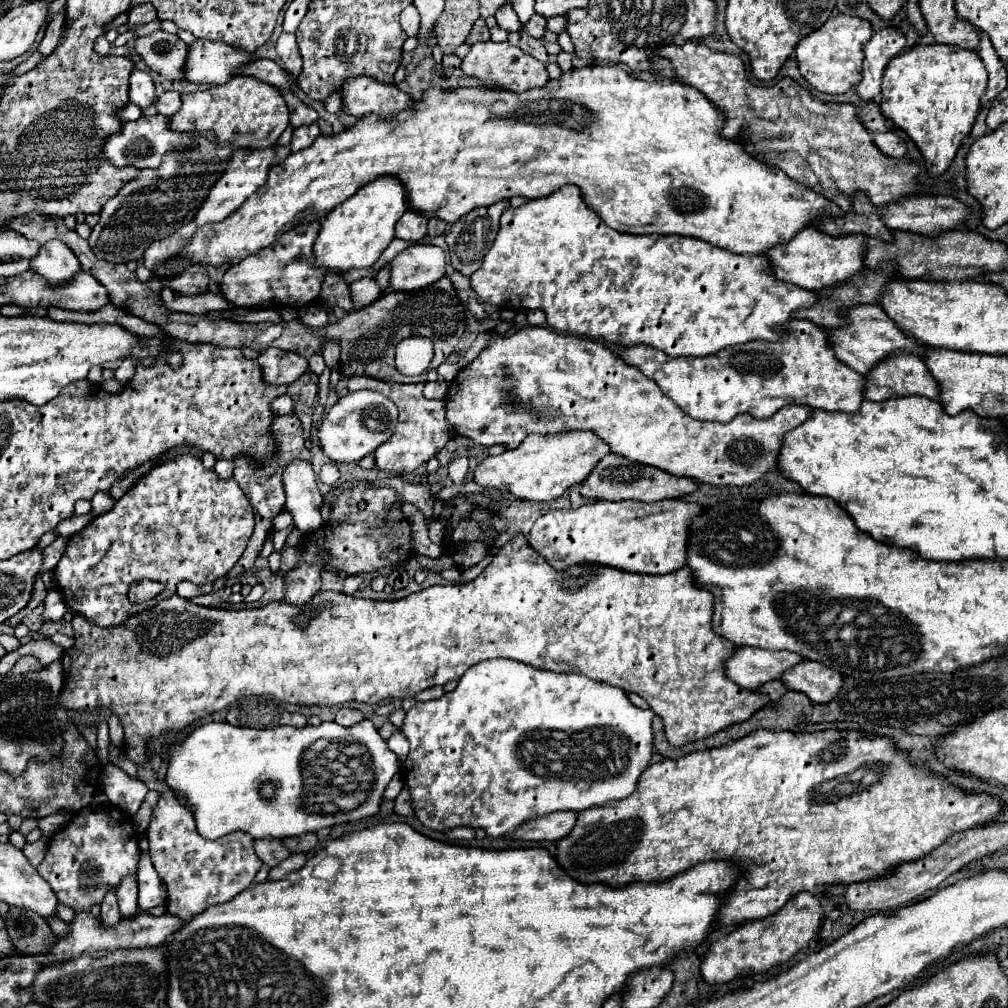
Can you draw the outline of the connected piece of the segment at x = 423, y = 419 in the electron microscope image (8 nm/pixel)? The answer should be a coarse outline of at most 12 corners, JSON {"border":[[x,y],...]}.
{"border":[[351,376],[399,408],[391,440],[375,452],[379,470],[411,474],[455,438],[445,402],[423,384]]}

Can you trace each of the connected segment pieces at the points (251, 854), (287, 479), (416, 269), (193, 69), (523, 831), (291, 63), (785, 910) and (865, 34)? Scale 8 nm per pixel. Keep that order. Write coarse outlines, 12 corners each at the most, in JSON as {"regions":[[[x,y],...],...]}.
{"regions":[[[175,794],[147,830],[185,922],[247,890],[263,862],[253,838],[207,840]],[[295,460],[283,474],[285,510],[303,534],[323,526],[313,466]],[[411,244],[391,260],[391,288],[411,292],[445,276],[445,252]],[[223,42],[189,46],[185,80],[225,84],[257,60]],[[577,812],[529,820],[509,838],[557,842],[571,832]],[[283,32],[275,48],[293,76],[301,72],[295,36]],[[813,894],[721,936],[701,964],[707,984],[789,962],[819,934]],[[837,14],[795,46],[819,92],[861,82],[867,20]]]}

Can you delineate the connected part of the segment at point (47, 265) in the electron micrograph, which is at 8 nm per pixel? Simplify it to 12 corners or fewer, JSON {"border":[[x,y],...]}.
{"border":[[63,242],[41,246],[31,270],[57,288],[81,272]]}

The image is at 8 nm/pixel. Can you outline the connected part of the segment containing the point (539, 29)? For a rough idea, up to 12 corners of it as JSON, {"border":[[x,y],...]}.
{"border":[[533,14],[523,30],[533,38],[543,38],[547,18]]}

